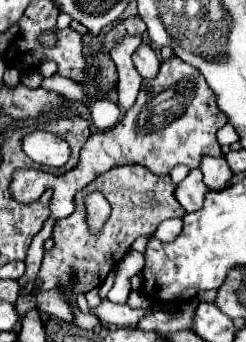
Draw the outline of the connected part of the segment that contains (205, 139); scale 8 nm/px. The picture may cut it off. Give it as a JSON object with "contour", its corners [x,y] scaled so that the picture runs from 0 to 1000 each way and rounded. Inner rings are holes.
{"contour":[[[707,164],[650,193],[650,211],[618,234],[585,234],[553,304],[504,333],[504,345],[455,368],[447,380],[374,392],[333,444],[325,474],[301,497],[268,503],[260,515],[228,515],[220,526],[220,573],[203,585],[203,632],[154,690],[138,690],[114,749],[106,749],[106,801],[73,819],[81,854],[122,860],[138,848],[138,813],[163,789],[171,749],[179,749],[179,708],[211,696],[220,655],[301,620],[301,567],[333,556],[382,515],[439,503],[463,485],[496,480],[577,480],[626,509],[683,509],[715,480],[756,480],[764,491],[805,491],[829,456],[902,456],[894,421],[878,415],[878,386],[919,363],[919,339],[886,316],[870,292],[870,269],[821,228],[805,205],[756,187],[740,170]],[[691,263],[691,287],[642,287],[659,269]]]}

